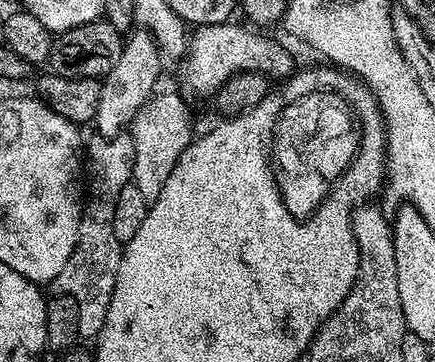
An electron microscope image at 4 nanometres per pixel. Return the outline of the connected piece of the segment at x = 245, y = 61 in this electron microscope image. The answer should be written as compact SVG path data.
M232 21L214 26L199 26L188 39L188 49L181 66L181 82L193 94L216 95L217 89L233 74L250 70L270 80L284 80L294 73L293 58L277 42L264 38L264 33L245 26L233 26Z

